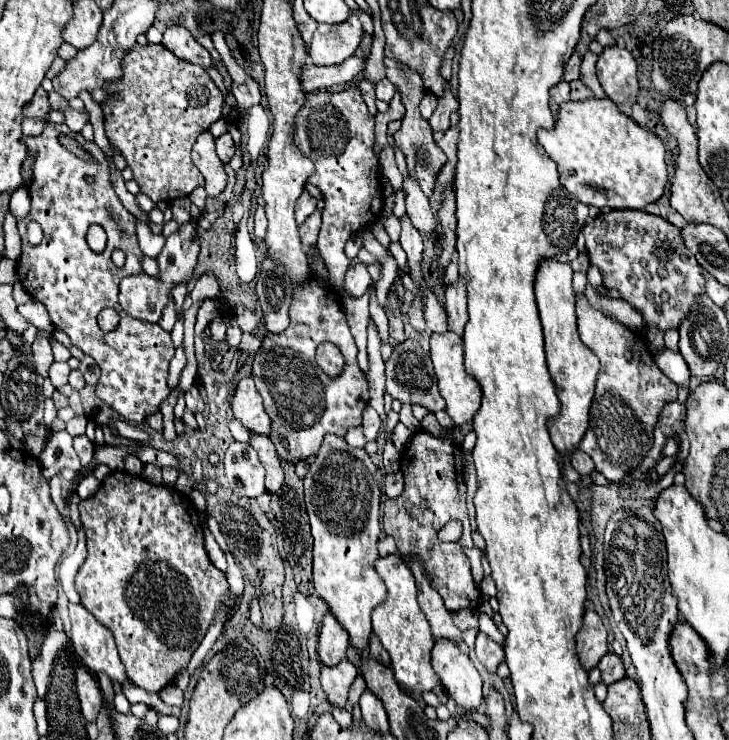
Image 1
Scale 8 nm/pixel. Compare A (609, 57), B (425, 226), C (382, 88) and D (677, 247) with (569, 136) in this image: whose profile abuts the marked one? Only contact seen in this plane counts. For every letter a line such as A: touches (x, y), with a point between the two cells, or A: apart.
A: touches (617, 107)
B: apart
C: apart
D: touches (622, 208)

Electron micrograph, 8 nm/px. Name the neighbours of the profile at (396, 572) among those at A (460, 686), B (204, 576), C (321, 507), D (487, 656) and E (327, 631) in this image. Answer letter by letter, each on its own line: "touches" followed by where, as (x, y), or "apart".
A: touches (432, 664)
B: apart
C: touches (386, 593)
D: apart
E: apart

